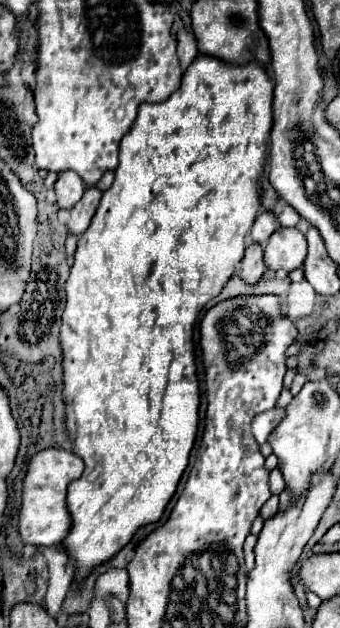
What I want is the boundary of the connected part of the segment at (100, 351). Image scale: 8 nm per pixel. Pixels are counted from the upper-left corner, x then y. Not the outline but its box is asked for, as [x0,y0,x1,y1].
[58,55,274,589]

